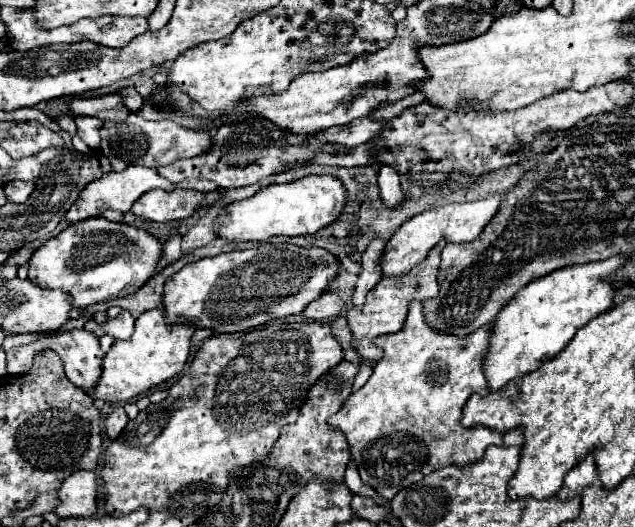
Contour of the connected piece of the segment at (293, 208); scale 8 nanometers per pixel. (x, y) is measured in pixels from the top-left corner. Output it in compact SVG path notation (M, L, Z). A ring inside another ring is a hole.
M304 176L290 184L266 186L252 198L228 204L214 220L214 234L232 242L262 242L272 236L314 234L338 218L344 202L346 190L340 180L332 176Z

